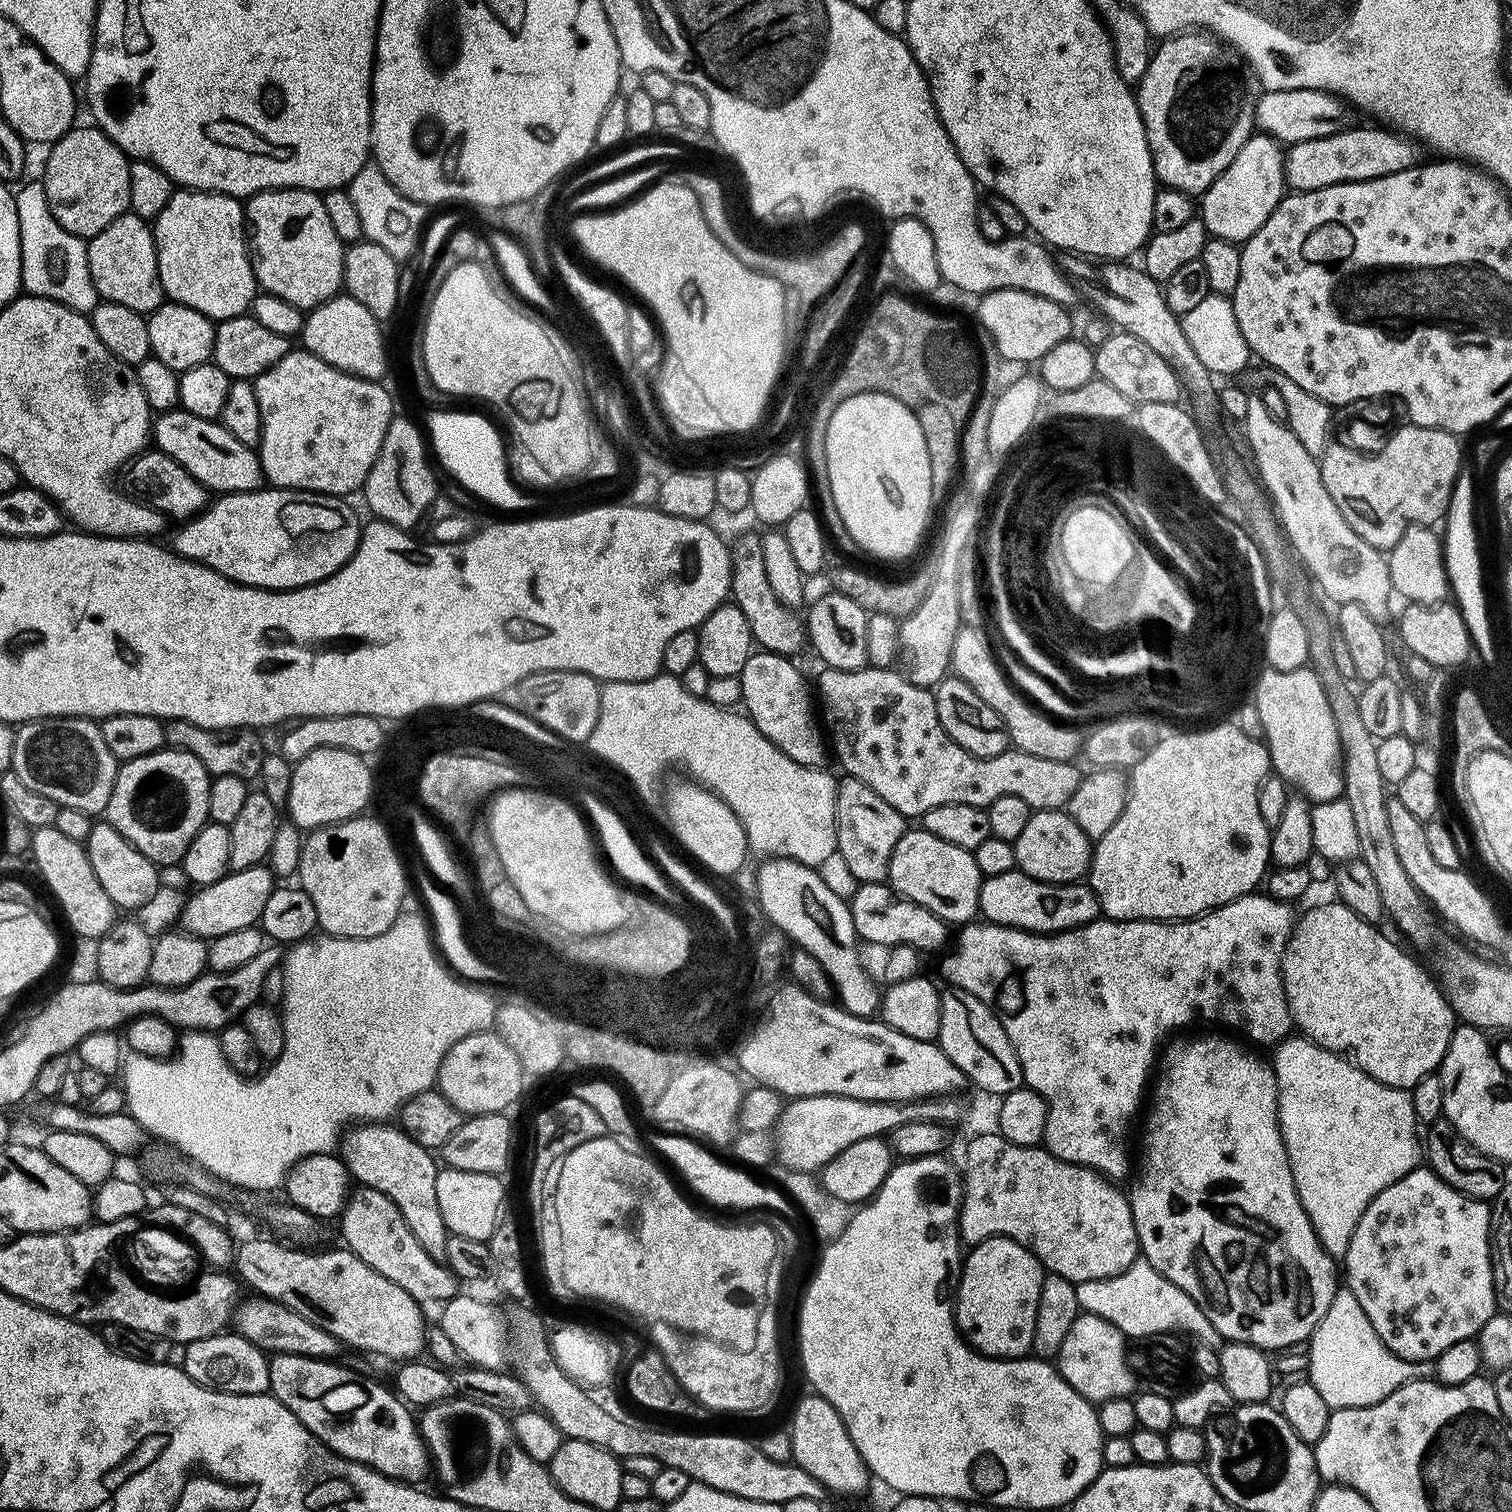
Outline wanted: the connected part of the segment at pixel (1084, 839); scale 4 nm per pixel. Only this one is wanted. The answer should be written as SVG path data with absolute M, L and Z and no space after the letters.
M1053 810L1051 812L1033 811L1030 822L1026 822L1026 827L1022 829L1022 834L1014 841L1016 852L1016 865L1019 871L1025 872L1027 876L1033 876L1035 880L1050 882L1051 884L1070 884L1079 881L1087 873L1094 851L1093 841L1088 836L1074 818L1068 816L1067 811Z

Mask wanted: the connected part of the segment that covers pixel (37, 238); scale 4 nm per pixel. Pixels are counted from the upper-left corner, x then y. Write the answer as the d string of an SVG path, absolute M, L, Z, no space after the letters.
M43 181L29 182L23 183L15 193L22 258L21 285L29 295L58 301L75 312L89 315L100 299L90 278L87 241L58 225L50 213Z

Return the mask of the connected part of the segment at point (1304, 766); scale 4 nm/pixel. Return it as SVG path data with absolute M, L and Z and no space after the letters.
M1308 666L1293 671L1278 671L1271 667L1264 670L1256 684L1256 696L1253 696L1252 703L1258 708L1271 769L1287 785L1296 786L1295 789L1309 803L1321 805L1322 802L1337 799L1338 788L1344 784L1343 756L1333 711L1330 710L1319 673Z

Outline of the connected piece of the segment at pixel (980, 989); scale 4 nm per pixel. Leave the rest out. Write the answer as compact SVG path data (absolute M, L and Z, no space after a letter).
M1249 894L1239 896L1234 902L1221 908L1215 908L1213 912L1193 916L1191 920L1175 922L1097 918L1081 928L1071 928L1069 932L1055 934L1022 932L1018 928L1004 928L1001 924L969 922L959 929L960 937L957 940L955 937L954 940L954 944L957 944L956 949L954 946L943 957L945 960L940 964L940 972L952 983L953 989L961 988L967 992L973 992L983 1000L991 1002L998 1009L999 1015L1004 1021L1006 1034L1018 1054L1024 1084L1033 1088L1048 1107L1043 1147L1066 1162L1080 1164L1083 1168L1092 1168L1101 1176L1106 1176L1113 1182L1120 1182L1120 1179L1128 1172L1128 1144L1124 1139L1127 1138L1128 1131L1132 1128L1132 1119L1135 1118L1140 1103L1142 1103L1141 1108L1145 1103L1144 1087L1148 1084L1148 1075L1151 1072L1153 1075L1158 1053L1165 1041L1176 1034L1171 1034L1171 1032L1176 1032L1179 1028L1194 1023L1195 1020L1209 1020L1212 1024L1229 1024L1230 1027L1237 1028L1241 1032L1241 1034L1239 1033L1241 1037L1249 1036L1256 1044L1275 1046L1281 1040L1288 1039L1294 1028L1294 1019L1289 1007L1288 992L1284 989L1284 969L1289 945L1292 943L1294 929L1298 924L1298 916L1292 913L1292 908L1291 903L1273 900L1267 894Z

